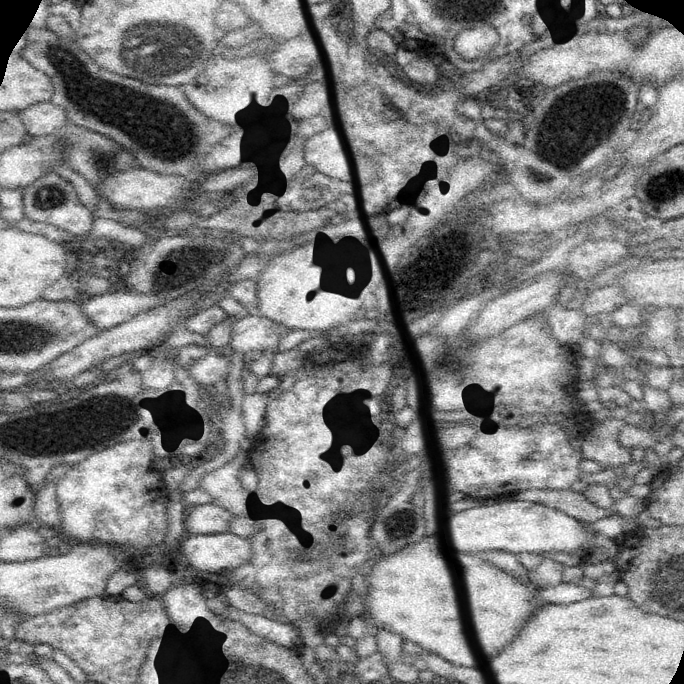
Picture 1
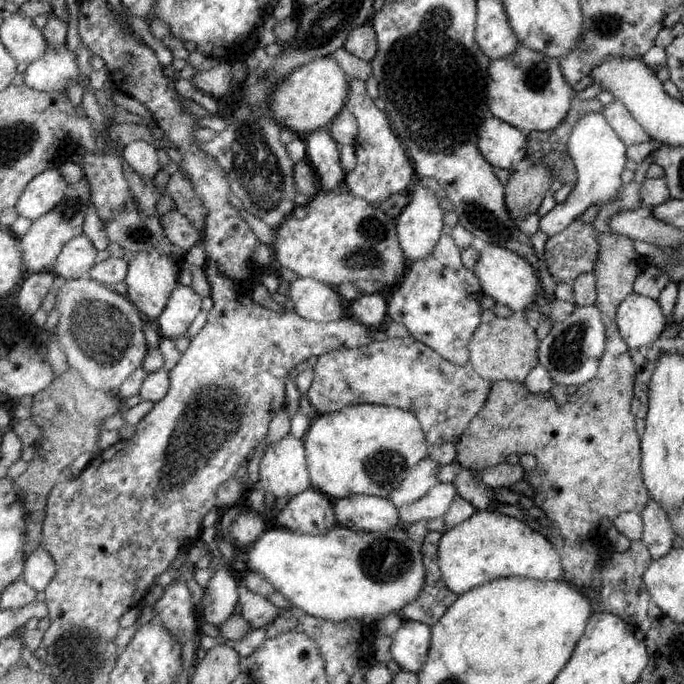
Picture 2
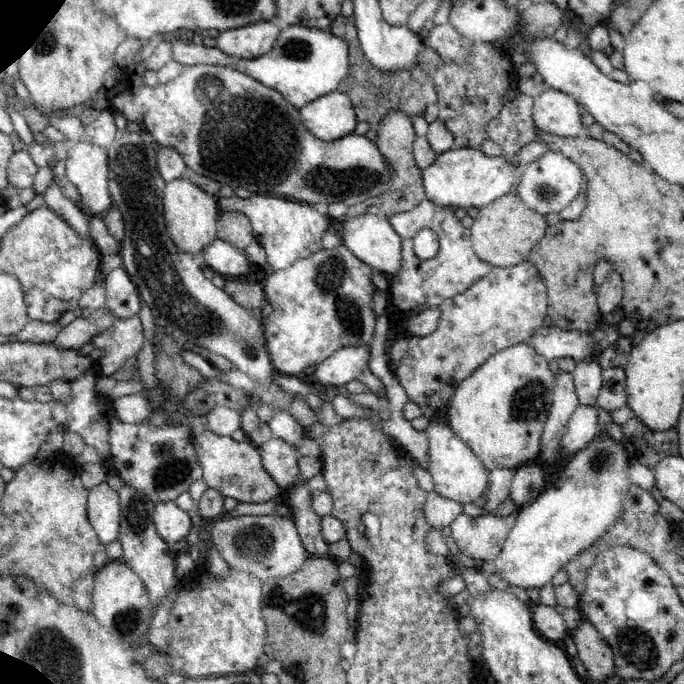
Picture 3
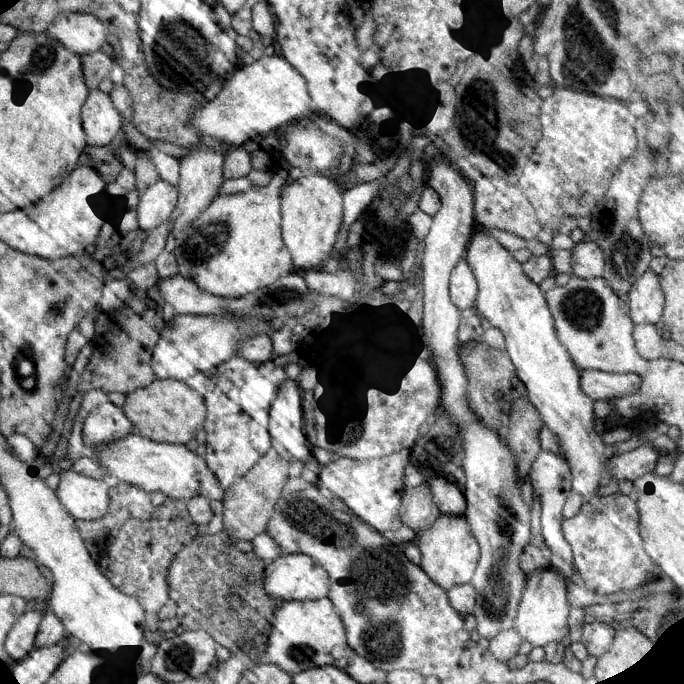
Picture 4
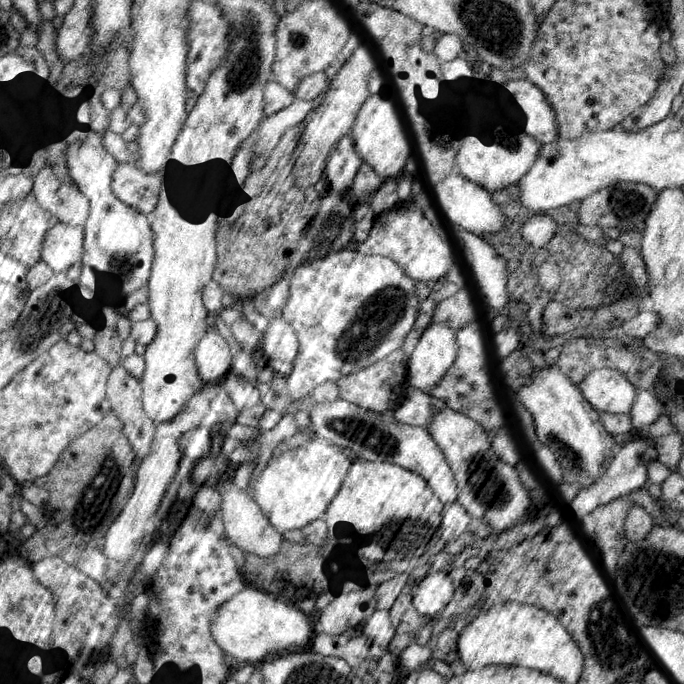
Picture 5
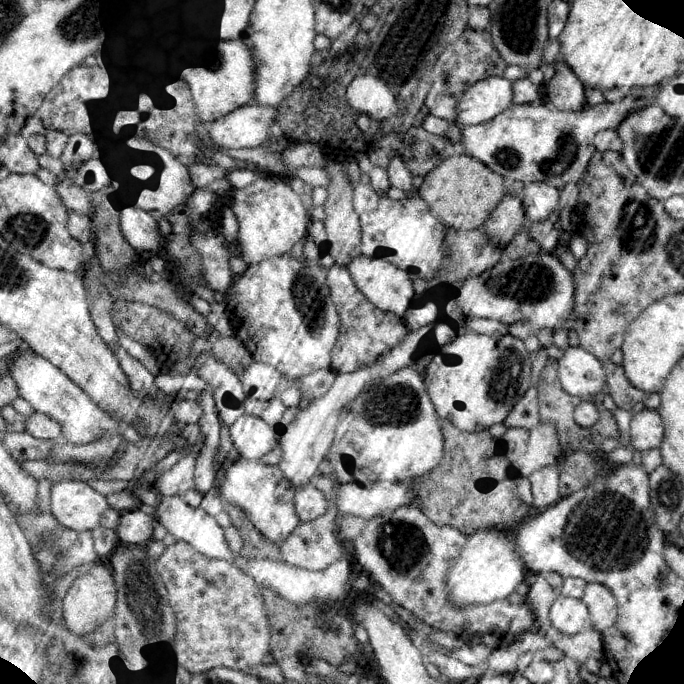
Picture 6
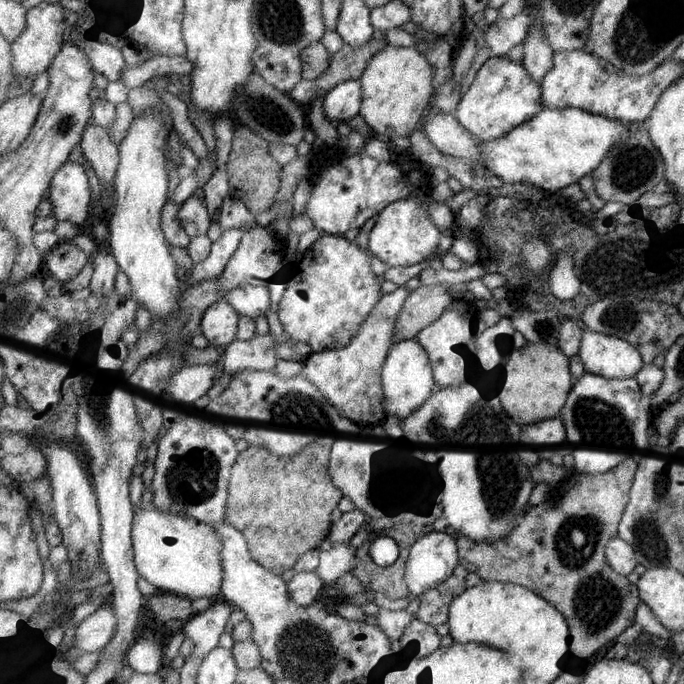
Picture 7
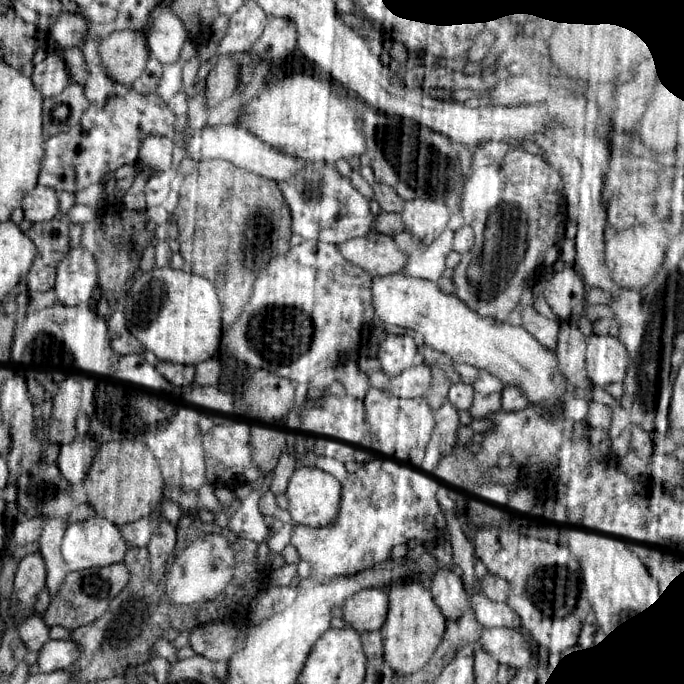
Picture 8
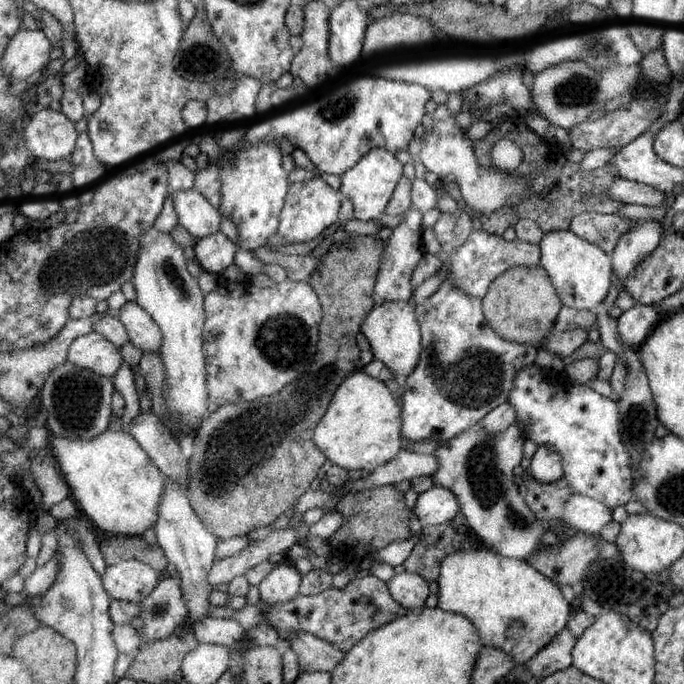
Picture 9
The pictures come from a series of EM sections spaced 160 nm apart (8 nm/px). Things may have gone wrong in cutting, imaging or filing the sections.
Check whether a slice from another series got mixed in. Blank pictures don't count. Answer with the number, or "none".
1

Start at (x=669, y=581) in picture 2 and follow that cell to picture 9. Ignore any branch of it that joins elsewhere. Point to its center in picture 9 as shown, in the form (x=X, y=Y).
(x=649, y=544)

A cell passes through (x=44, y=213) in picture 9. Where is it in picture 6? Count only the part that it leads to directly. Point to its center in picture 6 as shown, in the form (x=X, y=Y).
(x=136, y=525)

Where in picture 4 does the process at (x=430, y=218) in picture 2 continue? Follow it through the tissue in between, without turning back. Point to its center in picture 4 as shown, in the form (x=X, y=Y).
(x=288, y=442)

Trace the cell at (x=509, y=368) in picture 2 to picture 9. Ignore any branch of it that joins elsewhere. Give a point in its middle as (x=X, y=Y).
(x=523, y=305)

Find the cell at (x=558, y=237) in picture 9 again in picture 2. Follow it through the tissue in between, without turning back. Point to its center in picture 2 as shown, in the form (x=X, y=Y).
(x=641, y=319)

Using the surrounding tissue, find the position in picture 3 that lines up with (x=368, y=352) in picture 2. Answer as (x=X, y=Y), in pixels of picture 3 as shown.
(x=429, y=345)

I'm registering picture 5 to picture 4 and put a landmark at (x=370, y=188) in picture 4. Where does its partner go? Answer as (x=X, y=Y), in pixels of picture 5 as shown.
(x=236, y=493)

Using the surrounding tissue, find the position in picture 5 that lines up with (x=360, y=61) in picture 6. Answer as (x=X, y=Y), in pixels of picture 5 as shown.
(x=570, y=256)

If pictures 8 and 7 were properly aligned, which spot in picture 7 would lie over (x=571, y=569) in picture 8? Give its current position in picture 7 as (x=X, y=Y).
(x=244, y=23)

